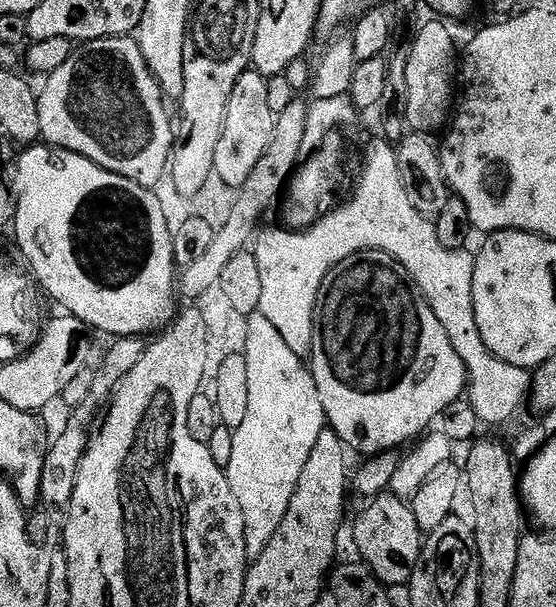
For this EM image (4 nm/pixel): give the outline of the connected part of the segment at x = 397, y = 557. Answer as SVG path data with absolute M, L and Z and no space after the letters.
M385 493L376 496L365 507L368 508L352 527L352 539L360 550L359 558L389 588L411 584L412 570L419 563L422 550L422 532L411 506L397 495Z

